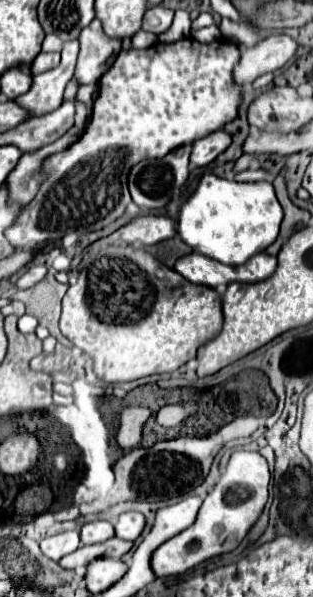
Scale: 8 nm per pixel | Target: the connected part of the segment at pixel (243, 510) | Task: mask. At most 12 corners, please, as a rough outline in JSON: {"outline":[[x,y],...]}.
{"outline":[[234,452],[196,522],[152,554],[156,576],[234,550],[262,514],[270,468]]}

